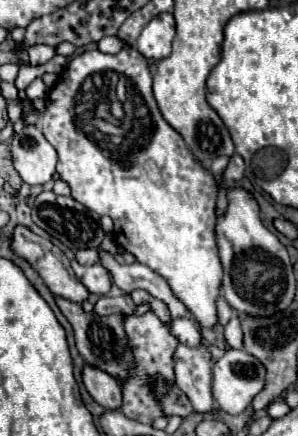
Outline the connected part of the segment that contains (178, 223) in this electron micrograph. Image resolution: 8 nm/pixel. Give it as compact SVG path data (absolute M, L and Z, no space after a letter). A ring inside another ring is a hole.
M131 47L116 55L106 55L98 49L80 53L62 71L58 85L50 89L46 113L38 127L58 151L56 173L70 185L72 197L100 217L112 217L116 243L132 253L138 263L164 277L176 299L186 305L202 329L214 327L218 323L216 301L222 293L222 263L218 257L214 215L214 201L218 197L216 177L212 169L202 167L192 155L182 135L164 121L152 95L152 75L146 57ZM112 71L126 75L136 89L118 89L118 77L112 77Z

